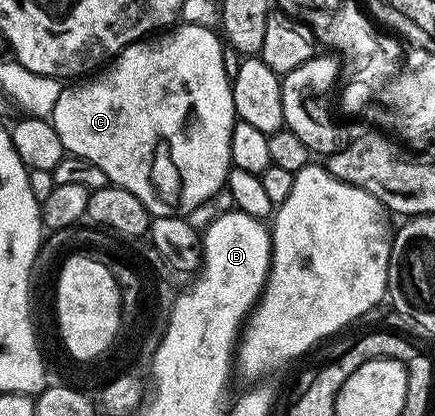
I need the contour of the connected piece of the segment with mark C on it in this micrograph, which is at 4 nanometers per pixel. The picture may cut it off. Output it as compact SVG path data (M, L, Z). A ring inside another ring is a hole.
M186 22L176 23L158 34L134 40L102 70L96 71L94 75L82 82L68 83L61 90L57 98L57 106L53 106L49 119L55 125L57 134L61 138L64 153L93 162L93 166L101 166L101 170L105 170L108 181L118 188L129 190L129 194L141 198L141 202L147 207L152 217L181 216L186 218L193 210L197 210L197 206L201 206L201 202L213 198L213 194L217 194L225 187L227 175L231 173L233 167L229 142L233 138L233 126L237 123L237 117L233 106L232 77L229 75L229 68L227 72L226 62L223 61L223 52L225 53L225 44L215 28L206 28Z

